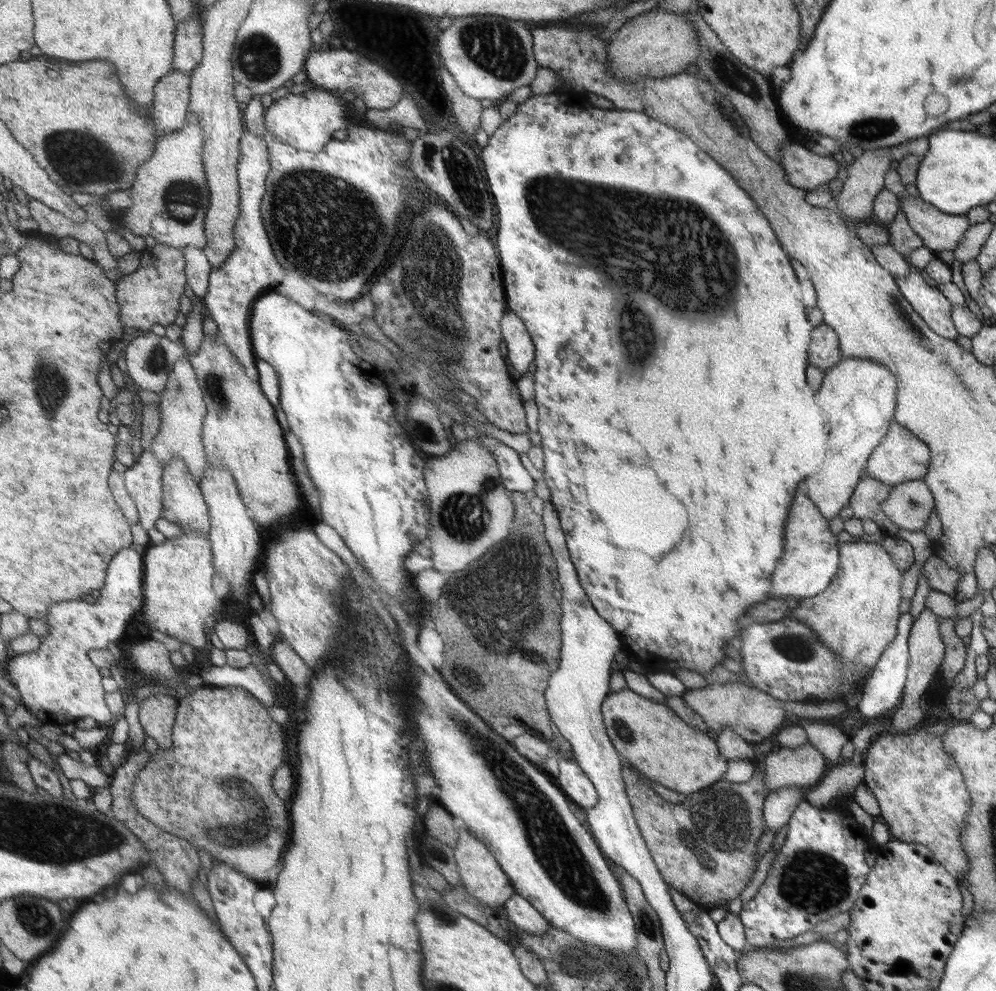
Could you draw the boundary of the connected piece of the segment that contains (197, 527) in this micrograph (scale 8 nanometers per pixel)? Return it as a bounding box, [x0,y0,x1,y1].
[162,456,208,534]

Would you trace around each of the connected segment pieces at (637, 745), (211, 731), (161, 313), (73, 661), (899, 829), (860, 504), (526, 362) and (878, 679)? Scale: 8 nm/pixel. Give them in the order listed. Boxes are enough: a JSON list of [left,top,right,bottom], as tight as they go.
[[602,688,728,794],[132,687,291,883],[117,243,186,332],[8,547,144,725],[862,728,972,879],[850,475,900,537],[503,309,535,377],[857,608,914,718]]

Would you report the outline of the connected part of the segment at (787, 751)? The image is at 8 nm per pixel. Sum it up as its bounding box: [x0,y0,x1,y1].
[760,741,829,793]

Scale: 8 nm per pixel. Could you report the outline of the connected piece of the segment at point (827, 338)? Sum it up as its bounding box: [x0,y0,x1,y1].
[810,323,842,371]

